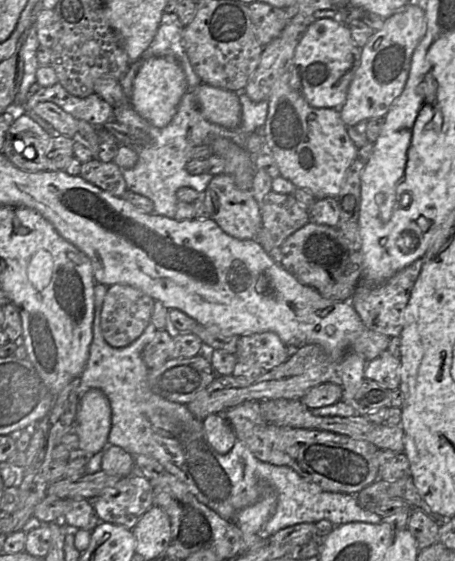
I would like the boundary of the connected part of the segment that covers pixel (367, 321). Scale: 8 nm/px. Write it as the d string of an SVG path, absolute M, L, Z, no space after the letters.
M424 257L399 270L381 285L361 285L356 288L350 302L366 329L376 331L390 338L400 336L404 325L404 311L423 264Z

